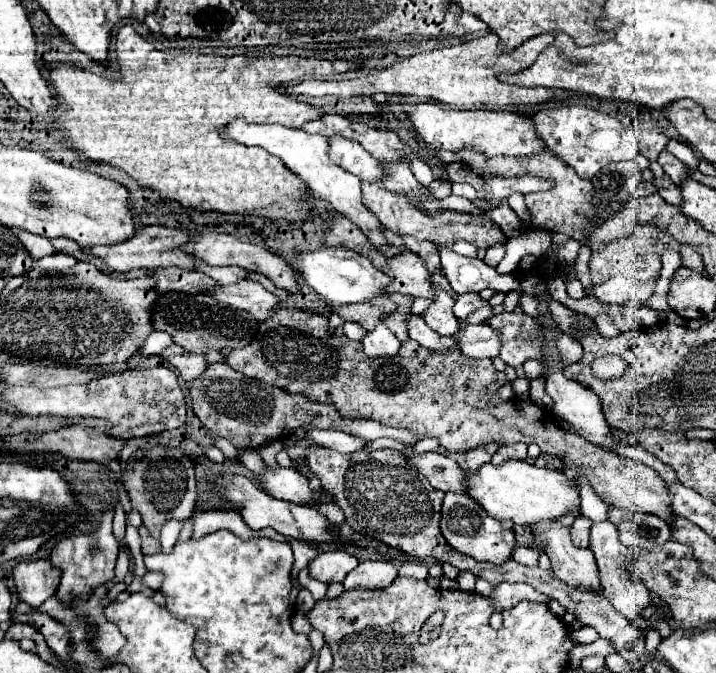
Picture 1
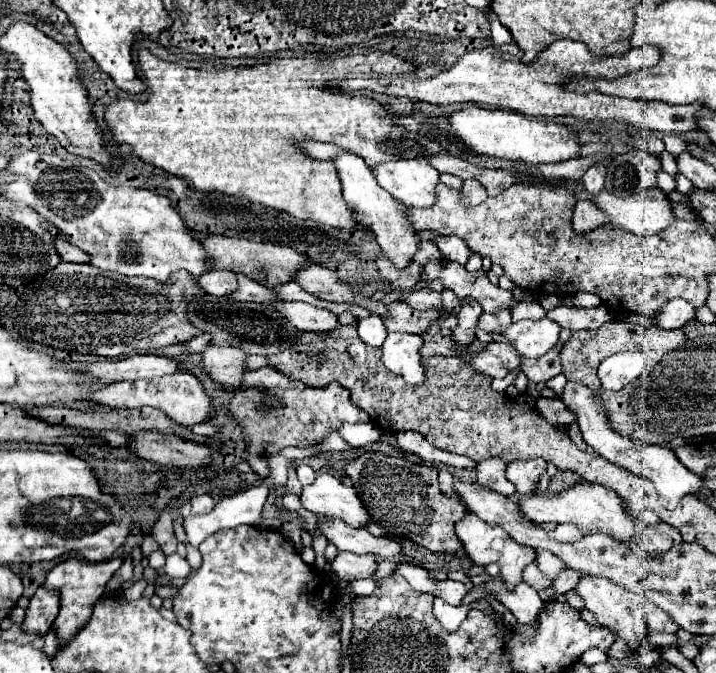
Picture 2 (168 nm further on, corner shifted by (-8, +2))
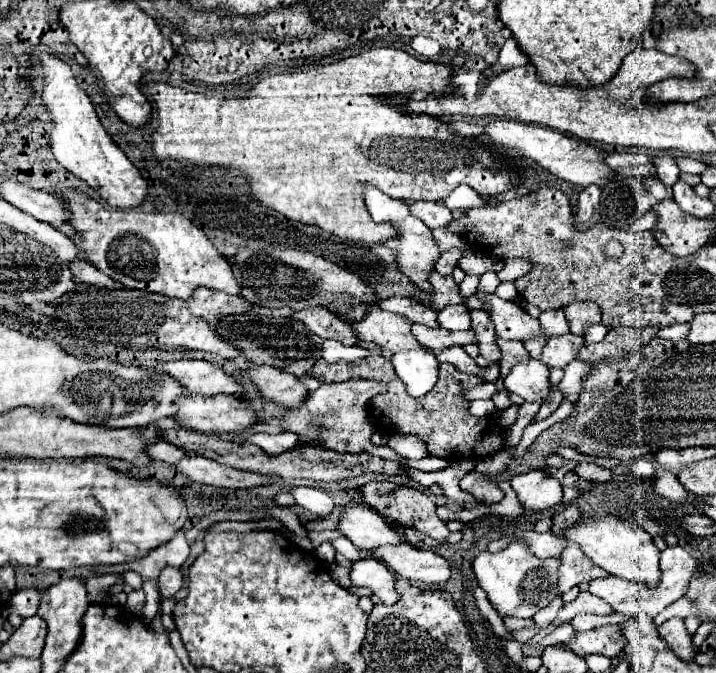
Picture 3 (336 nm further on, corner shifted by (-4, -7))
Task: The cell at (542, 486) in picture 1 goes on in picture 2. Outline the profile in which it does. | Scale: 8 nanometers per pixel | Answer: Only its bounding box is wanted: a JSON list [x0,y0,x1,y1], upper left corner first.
[516,481,640,541]

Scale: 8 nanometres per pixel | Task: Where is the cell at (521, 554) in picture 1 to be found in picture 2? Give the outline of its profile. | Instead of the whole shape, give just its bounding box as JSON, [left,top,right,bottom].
[536,551,566,579]

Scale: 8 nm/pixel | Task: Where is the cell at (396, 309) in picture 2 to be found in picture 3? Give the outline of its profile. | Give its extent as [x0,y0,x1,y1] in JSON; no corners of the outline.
[412,324,476,352]

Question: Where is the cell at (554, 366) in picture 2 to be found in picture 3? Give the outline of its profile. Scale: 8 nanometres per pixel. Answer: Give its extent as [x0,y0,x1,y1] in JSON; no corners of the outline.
[554,360,592,394]

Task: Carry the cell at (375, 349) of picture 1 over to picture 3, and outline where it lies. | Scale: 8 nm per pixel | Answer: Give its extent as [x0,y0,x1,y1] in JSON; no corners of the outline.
[392,350,438,398]

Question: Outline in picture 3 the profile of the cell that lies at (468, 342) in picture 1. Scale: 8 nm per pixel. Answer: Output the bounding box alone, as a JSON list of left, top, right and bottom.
[542,334,586,368]

